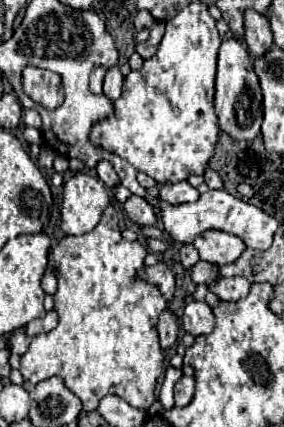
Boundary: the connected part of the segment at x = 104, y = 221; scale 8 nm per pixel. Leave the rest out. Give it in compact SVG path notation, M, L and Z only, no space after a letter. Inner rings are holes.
M113 205L103 211L101 221L93 231L81 237L63 237L57 243L53 249L53 267L59 287L53 297L59 325L45 335L33 337L27 353L21 357L19 367L25 381L37 385L53 375L61 377L65 387L81 399L83 411L95 411L99 401L107 395L117 395L131 407L143 411L153 405L157 377L164 371L164 353L159 345L156 325L161 311L167 307L167 301L155 285L139 277L139 269L145 267L147 253L149 251L143 243L129 243L121 237L117 227L117 211Z

